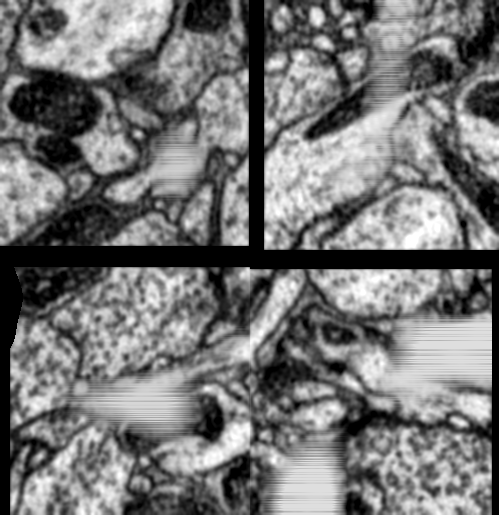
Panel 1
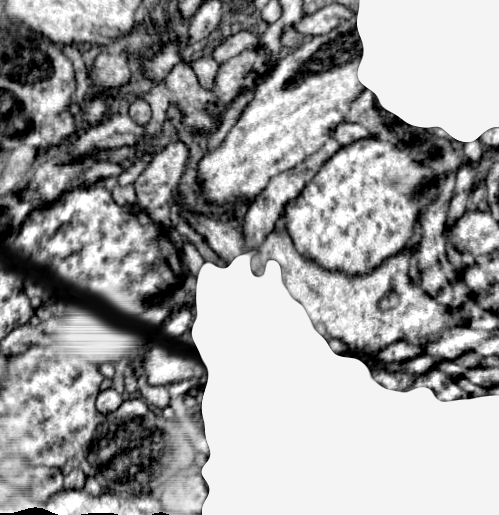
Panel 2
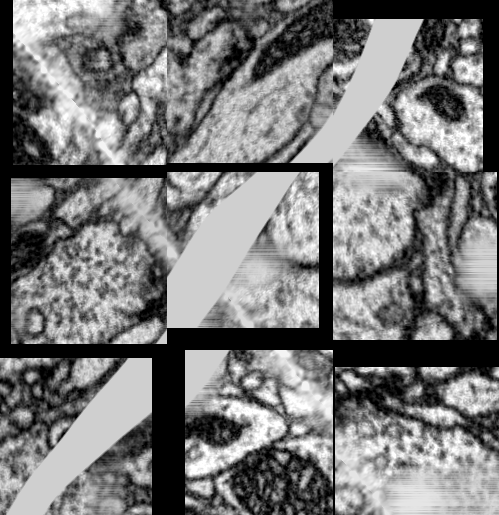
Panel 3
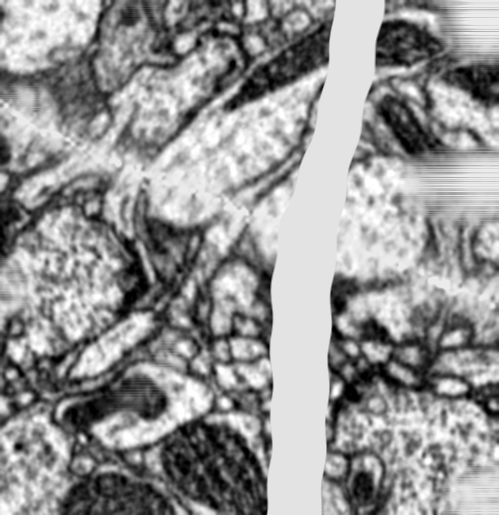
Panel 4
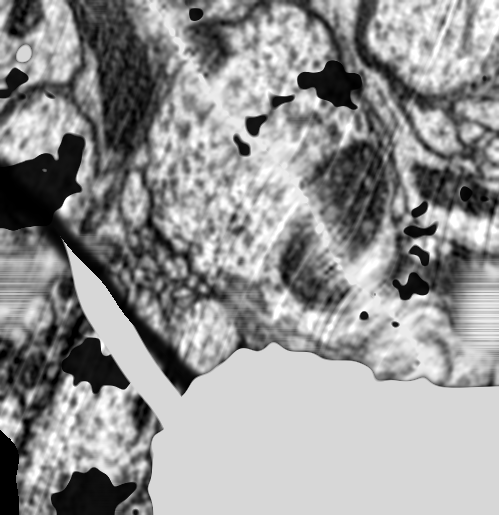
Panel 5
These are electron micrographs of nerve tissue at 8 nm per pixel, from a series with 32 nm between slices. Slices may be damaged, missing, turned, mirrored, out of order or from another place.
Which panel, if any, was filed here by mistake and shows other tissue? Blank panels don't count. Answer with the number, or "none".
5

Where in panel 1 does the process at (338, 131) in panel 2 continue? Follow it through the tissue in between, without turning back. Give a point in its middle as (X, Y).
(403, 173)

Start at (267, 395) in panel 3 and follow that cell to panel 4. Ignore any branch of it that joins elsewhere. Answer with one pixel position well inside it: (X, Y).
(203, 365)

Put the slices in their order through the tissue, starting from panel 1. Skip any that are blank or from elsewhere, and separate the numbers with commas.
1, 4, 3, 2

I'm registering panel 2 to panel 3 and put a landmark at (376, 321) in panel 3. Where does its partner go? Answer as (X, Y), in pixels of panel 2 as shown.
(372, 309)

